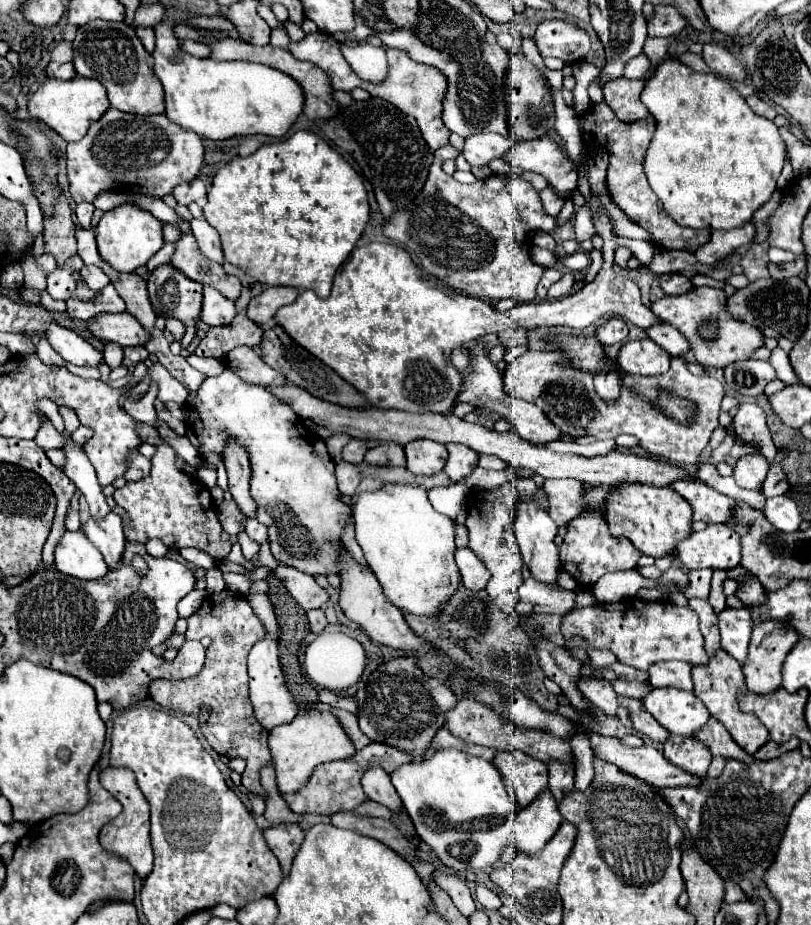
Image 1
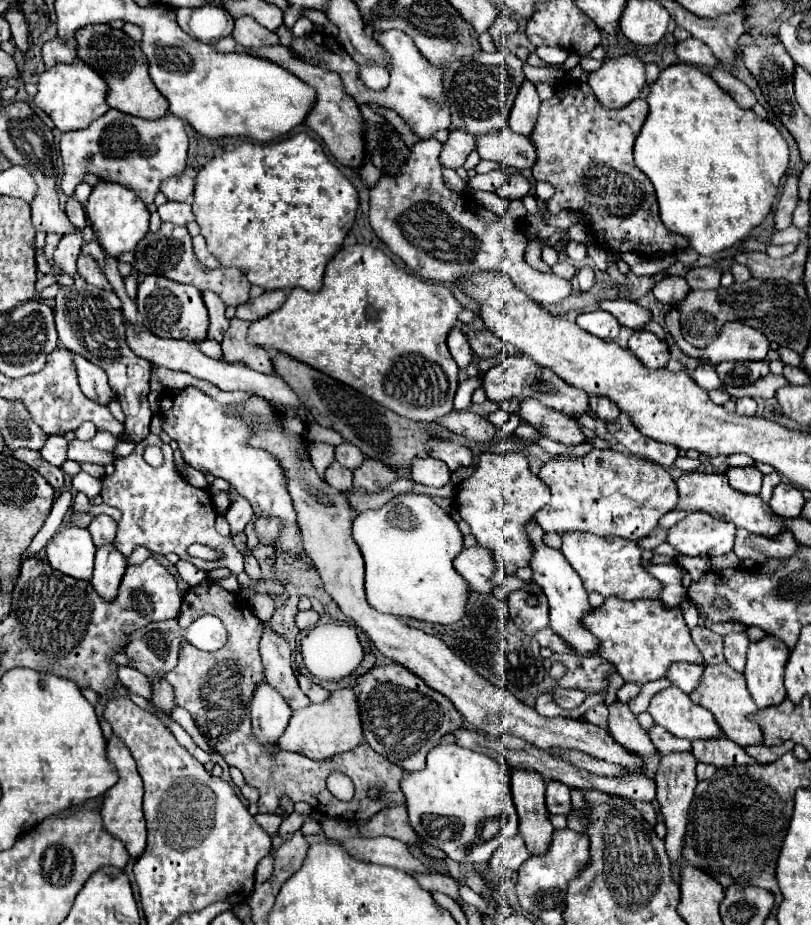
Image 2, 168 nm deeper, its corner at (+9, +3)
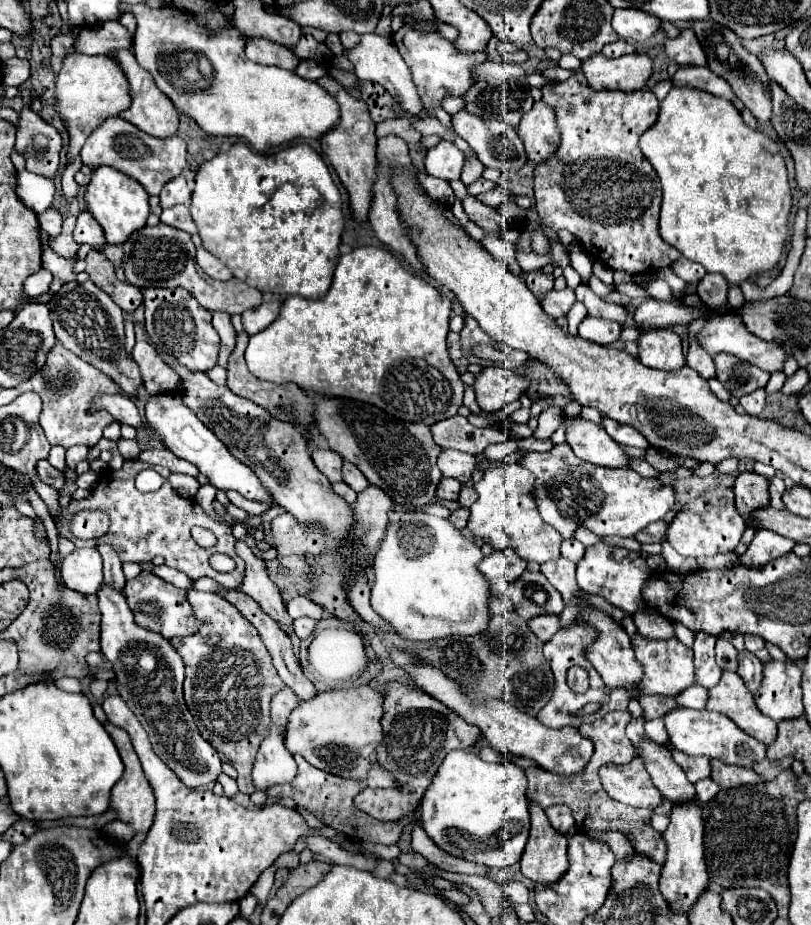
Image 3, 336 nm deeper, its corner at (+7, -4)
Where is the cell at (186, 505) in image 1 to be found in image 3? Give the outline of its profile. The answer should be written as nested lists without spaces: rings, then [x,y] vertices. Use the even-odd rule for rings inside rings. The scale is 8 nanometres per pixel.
[[[140,459],[124,461],[120,471],[106,471],[106,475],[100,473],[100,479],[96,481],[96,485],[90,491],[88,499],[72,499],[66,509],[64,507],[60,509],[60,515],[56,519],[58,535],[62,535],[62,537],[70,535],[70,529],[68,529],[70,519],[80,509],[86,509],[86,507],[88,509],[104,509],[110,515],[110,525],[112,527],[110,527],[108,535],[104,535],[100,539],[100,543],[110,543],[118,551],[118,557],[124,563],[126,561],[136,561],[136,563],[152,561],[156,555],[162,555],[166,559],[168,567],[174,567],[174,569],[182,571],[182,573],[186,573],[192,581],[196,581],[200,577],[210,577],[210,579],[214,579],[218,585],[222,585],[226,589],[238,589],[242,579],[244,579],[244,563],[234,551],[236,539],[232,535],[232,529],[228,525],[220,525],[220,523],[212,521],[194,499],[180,497],[172,489],[172,485],[168,481],[168,475],[170,475],[170,471],[166,467],[148,465],[148,463],[142,463]],[[148,467],[152,467],[154,471],[158,471],[162,475],[164,485],[154,493],[140,493],[134,487],[134,477],[142,469],[148,469]],[[194,525],[202,525],[204,529],[210,529],[218,537],[218,545],[212,547],[212,549],[202,549],[190,535],[190,529]],[[214,553],[230,555],[236,561],[236,569],[232,573],[218,573],[216,569],[212,569],[210,557]]]

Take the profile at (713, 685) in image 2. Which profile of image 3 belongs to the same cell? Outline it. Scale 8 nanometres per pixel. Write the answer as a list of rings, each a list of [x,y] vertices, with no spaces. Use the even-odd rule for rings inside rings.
[[[724,671],[720,683],[710,689],[706,709],[728,715],[740,729],[766,745],[776,739],[778,723],[758,711],[752,693],[734,671]]]

